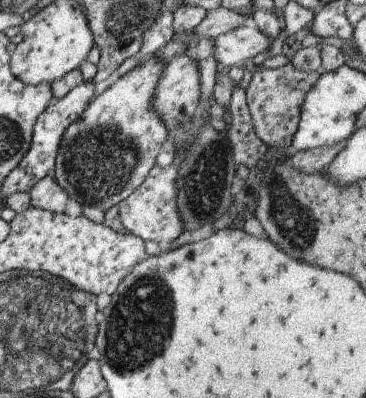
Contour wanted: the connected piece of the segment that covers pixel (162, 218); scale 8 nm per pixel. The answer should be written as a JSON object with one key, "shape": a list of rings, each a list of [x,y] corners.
{"shape":[[[187,149],[179,150],[166,167],[154,165],[141,185],[131,195],[118,203],[118,215],[121,225],[129,234],[140,237],[143,241],[156,241],[162,248],[175,241],[184,230],[184,223],[176,208],[176,179],[180,163],[186,158]]]}

